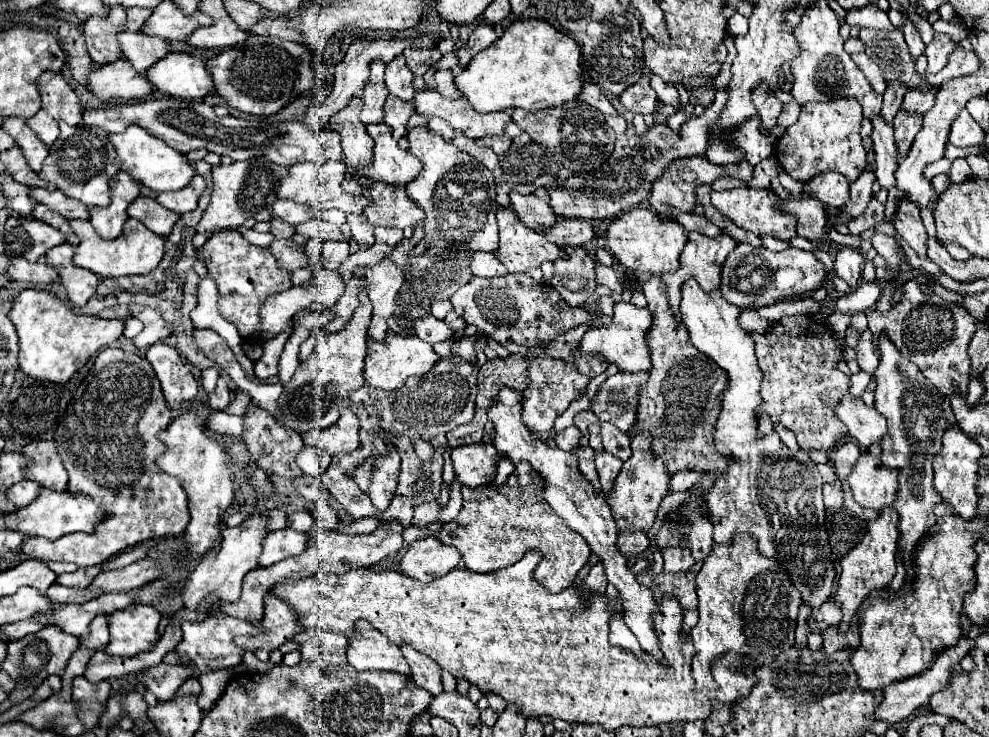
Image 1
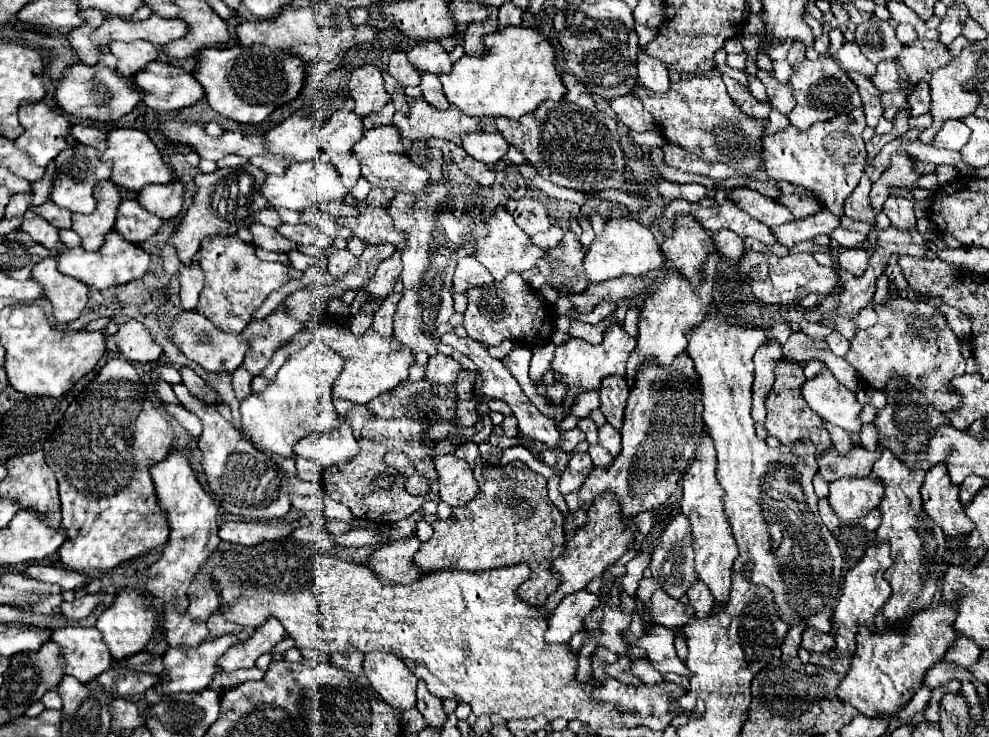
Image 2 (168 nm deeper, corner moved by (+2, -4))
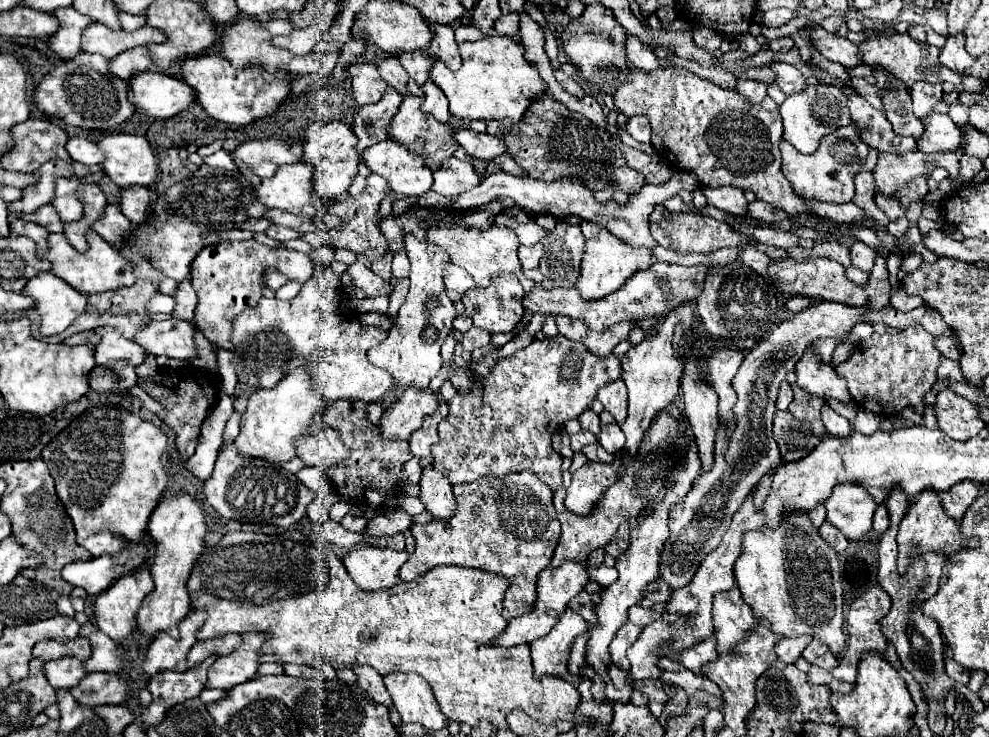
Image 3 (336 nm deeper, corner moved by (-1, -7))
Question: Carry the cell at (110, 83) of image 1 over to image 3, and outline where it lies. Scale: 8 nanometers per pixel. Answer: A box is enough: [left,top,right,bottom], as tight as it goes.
[33,52,135,129]

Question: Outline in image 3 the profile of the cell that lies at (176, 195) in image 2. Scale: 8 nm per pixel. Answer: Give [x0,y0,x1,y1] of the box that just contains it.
[121,185,151,225]

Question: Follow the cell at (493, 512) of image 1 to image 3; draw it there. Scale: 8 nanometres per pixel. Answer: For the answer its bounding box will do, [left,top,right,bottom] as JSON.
[399,471,561,621]

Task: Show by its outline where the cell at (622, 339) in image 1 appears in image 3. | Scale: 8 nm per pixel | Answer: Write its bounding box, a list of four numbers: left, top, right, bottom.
[433,335,621,491]

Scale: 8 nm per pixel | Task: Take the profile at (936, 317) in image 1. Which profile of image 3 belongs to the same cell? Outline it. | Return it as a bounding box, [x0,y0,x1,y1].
[835,325,941,415]

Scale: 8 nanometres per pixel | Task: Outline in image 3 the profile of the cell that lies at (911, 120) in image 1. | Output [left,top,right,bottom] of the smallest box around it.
[853,173,889,221]

